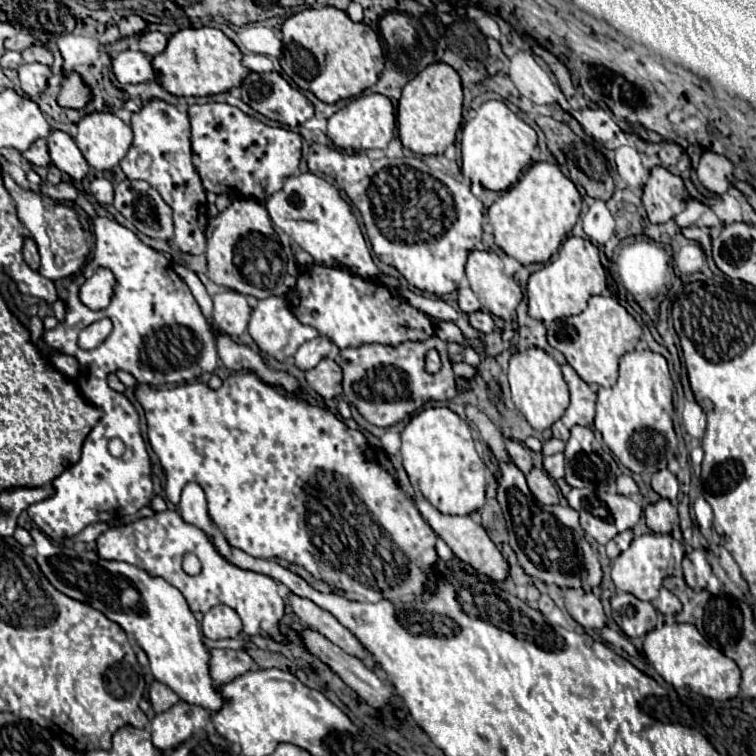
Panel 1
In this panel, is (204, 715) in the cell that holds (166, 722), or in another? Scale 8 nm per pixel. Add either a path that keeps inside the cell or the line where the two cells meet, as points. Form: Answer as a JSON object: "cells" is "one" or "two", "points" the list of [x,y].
{"cells":"one","points":[[177,712]]}

